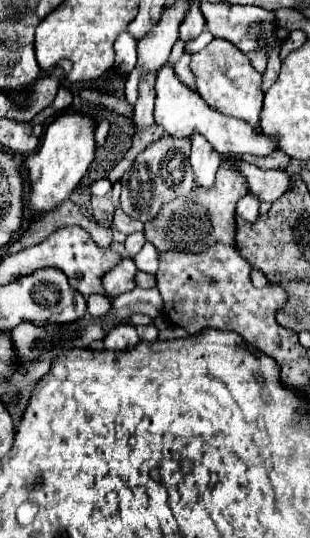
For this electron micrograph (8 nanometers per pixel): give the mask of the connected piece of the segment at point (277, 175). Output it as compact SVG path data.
M236 160L236 166L246 176L248 190L256 194L260 202L276 202L292 188L292 178L286 170L260 170L242 160Z

